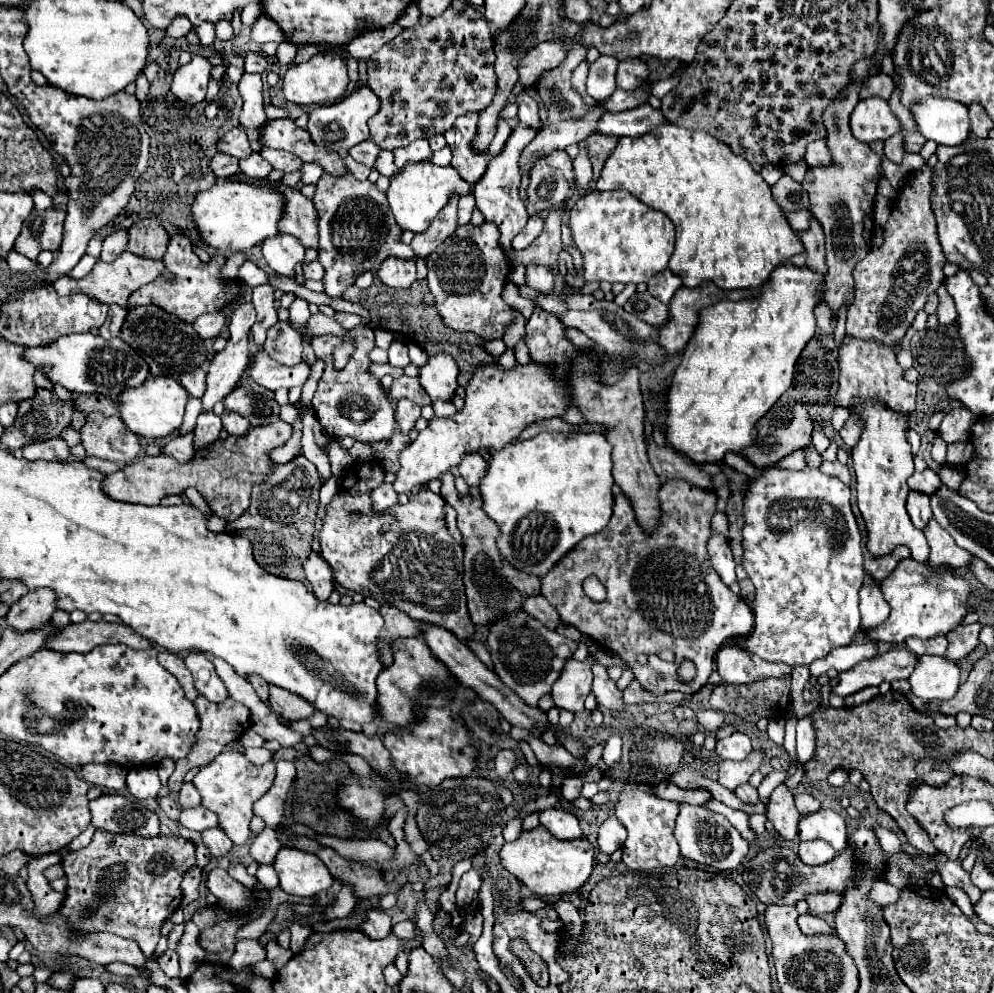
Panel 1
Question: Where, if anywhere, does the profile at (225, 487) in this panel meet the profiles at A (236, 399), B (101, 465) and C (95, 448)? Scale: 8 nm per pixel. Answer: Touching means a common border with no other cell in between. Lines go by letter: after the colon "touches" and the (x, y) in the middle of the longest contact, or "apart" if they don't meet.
A: touches (265, 424)
B: touches (115, 470)
C: touches (135, 460)

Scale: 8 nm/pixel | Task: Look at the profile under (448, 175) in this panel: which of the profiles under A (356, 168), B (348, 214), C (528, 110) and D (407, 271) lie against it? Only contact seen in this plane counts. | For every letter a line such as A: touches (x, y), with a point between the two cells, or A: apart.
A: apart
B: touches (392, 212)
C: apart
D: apart

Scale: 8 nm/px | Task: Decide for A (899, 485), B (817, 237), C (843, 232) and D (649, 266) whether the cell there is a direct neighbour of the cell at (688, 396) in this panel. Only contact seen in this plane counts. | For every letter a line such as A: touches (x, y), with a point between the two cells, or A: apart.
A: apart
B: touches (816, 269)
C: touches (827, 286)
D: apart

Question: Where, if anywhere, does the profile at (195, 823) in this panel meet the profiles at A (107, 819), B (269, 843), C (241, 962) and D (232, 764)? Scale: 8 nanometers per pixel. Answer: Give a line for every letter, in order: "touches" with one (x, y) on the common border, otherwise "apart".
A: apart
B: apart
C: apart
D: touches (213, 811)

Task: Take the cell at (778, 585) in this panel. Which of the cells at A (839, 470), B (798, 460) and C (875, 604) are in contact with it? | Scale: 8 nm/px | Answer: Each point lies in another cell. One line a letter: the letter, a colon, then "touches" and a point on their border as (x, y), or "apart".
A: touches (833, 476)
B: touches (789, 468)
C: touches (859, 602)

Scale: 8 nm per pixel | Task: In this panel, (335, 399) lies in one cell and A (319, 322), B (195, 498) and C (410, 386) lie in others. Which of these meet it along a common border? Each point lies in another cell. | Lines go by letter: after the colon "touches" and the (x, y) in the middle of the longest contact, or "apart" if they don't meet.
A: touches (332, 334)
B: apart
C: touches (386, 396)

